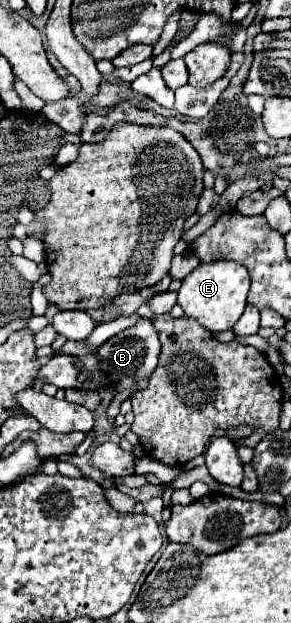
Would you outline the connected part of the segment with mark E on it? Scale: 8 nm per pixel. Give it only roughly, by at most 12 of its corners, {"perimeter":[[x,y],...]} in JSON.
{"perimeter":[[230,260],[200,264],[178,304],[210,332],[244,312],[250,276]]}

